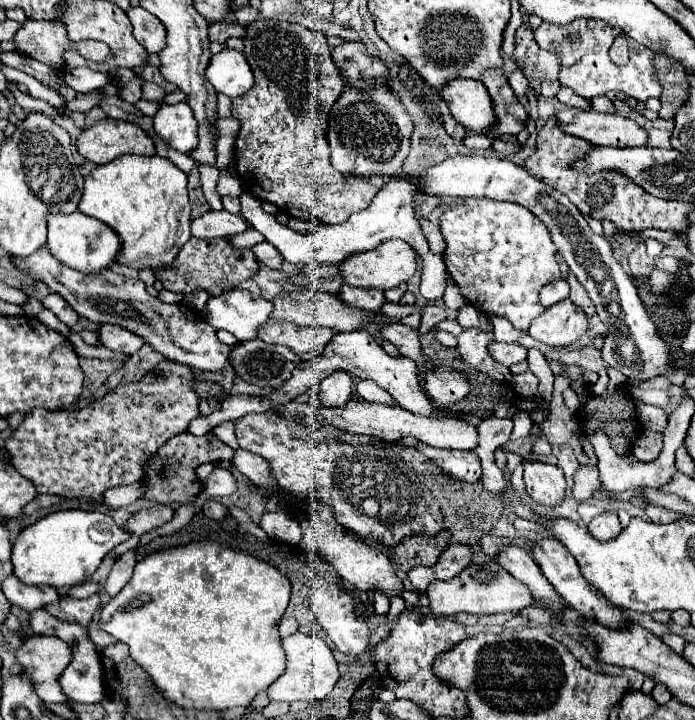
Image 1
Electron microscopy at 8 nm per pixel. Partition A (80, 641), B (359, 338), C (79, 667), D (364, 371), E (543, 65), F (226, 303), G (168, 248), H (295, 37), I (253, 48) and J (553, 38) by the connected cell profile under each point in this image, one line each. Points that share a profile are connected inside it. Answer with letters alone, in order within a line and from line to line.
A C
B D
E
F
G
H I
J

